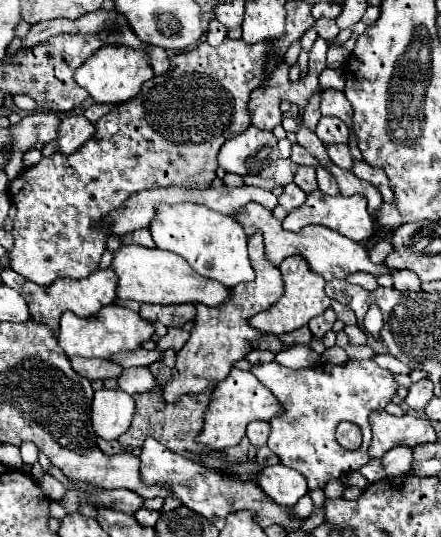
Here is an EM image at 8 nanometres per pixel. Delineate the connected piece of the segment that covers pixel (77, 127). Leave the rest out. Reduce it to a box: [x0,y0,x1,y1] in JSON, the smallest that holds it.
[59,115,95,155]

